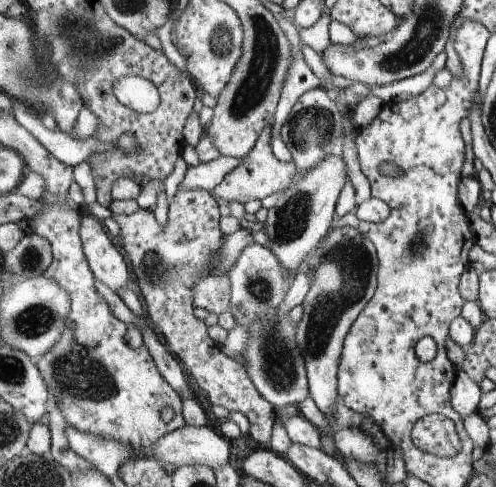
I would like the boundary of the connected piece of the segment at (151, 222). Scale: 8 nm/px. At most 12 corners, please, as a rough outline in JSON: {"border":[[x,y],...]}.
{"border":[[180,188],[166,226],[112,214],[150,321],[212,404],[272,449],[274,406],[196,313],[225,243],[219,203]]}

